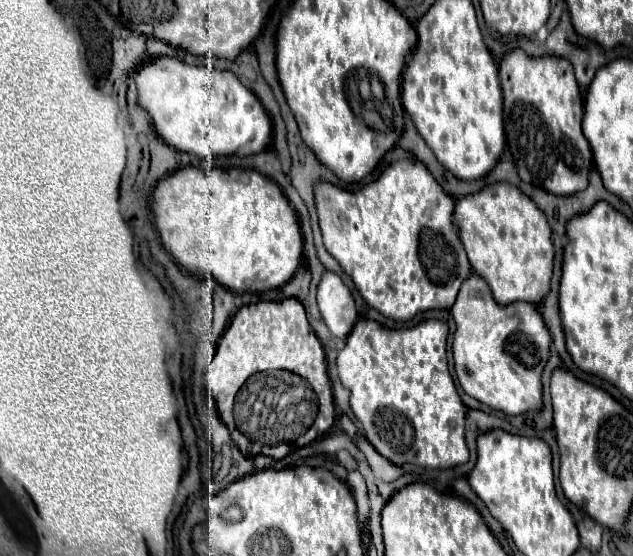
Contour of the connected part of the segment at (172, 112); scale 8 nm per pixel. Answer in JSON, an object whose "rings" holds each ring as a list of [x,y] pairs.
{"rings":[[[162,56],[136,68],[130,78],[138,86],[138,106],[150,118],[156,134],[180,152],[226,156],[244,148],[244,156],[248,156],[270,144],[272,122],[264,106],[230,70],[190,66],[178,58]]]}

